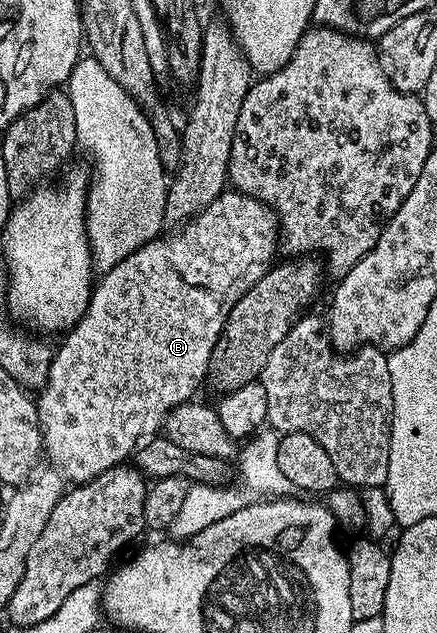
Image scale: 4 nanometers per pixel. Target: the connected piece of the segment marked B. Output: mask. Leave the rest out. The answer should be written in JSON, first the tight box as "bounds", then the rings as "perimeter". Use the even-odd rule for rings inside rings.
{"bounds":[35,190,279,478],"perimeter":[[[225,190],[184,227],[174,231],[172,233],[174,236],[162,235],[160,238],[149,240],[143,247],[136,248],[131,254],[127,254],[123,262],[119,262],[96,281],[93,294],[89,298],[89,305],[81,316],[81,321],[64,333],[65,341],[61,345],[56,345],[52,353],[49,376],[39,392],[41,397],[36,397],[35,400],[39,436],[43,441],[44,455],[46,457],[49,455],[50,462],[58,468],[56,471],[62,477],[65,475],[92,478],[124,465],[147,440],[156,437],[162,431],[164,422],[173,408],[179,407],[180,404],[190,403],[196,397],[193,395],[196,394],[197,387],[201,383],[203,385],[206,383],[211,350],[215,350],[215,342],[225,328],[227,314],[231,314],[235,302],[239,302],[239,298],[243,298],[243,294],[247,294],[247,290],[251,290],[251,286],[255,286],[255,282],[259,282],[259,278],[263,278],[263,274],[274,263],[273,251],[276,250],[277,244],[279,248],[278,232],[279,225],[273,213],[265,205],[259,203],[254,196],[244,196],[242,192],[236,190]]]}

